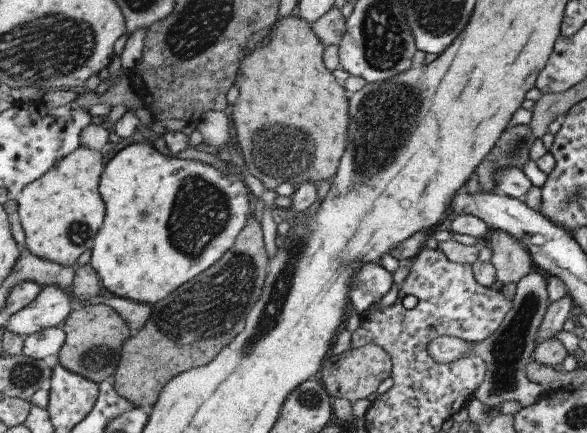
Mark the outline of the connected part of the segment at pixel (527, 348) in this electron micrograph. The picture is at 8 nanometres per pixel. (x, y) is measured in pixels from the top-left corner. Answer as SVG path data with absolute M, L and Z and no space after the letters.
M529 271L515 283L507 314L500 325L483 340L468 343L457 337L438 336L427 343L428 355L436 363L449 363L461 357L480 357L484 362L485 374L479 386L472 392L484 409L497 410L501 403L514 400L522 407L533 404L544 390L527 379L525 365L532 360L536 346L536 332L548 305L548 292L545 276Z

